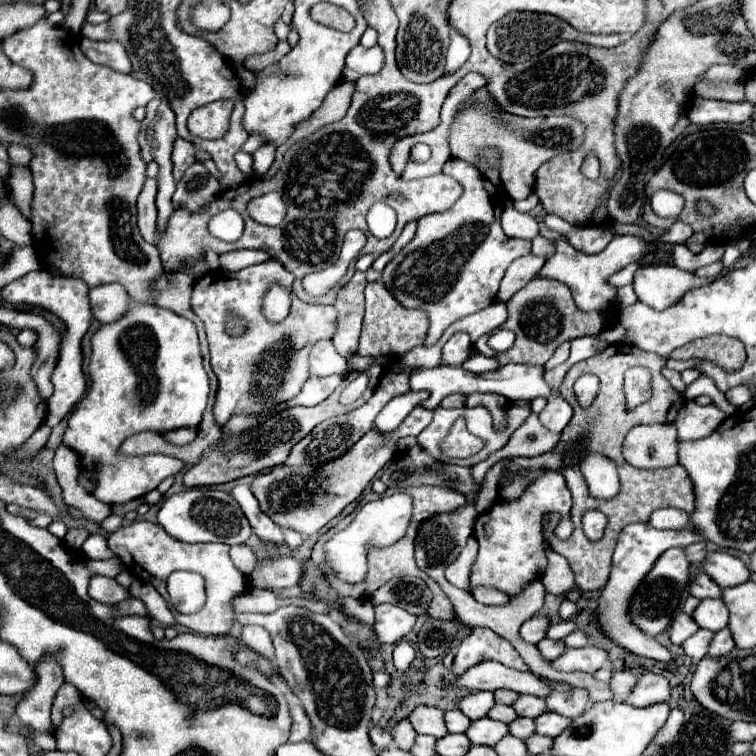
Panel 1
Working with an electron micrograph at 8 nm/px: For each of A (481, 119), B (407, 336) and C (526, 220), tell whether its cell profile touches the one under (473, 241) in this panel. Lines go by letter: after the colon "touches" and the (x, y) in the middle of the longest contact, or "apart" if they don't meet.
A: touches (469, 163)
B: touches (408, 308)
C: touches (503, 230)

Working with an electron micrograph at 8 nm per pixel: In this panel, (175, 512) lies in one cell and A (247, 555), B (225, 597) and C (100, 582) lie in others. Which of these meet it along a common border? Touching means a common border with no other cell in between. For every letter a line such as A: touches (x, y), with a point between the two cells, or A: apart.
A: touches (237, 544)
B: touches (186, 541)
C: apart

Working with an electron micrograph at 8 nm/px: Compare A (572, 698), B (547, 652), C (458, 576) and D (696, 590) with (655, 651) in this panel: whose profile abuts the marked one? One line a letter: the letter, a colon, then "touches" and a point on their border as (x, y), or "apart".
A: apart
B: apart
C: apart
D: apart

